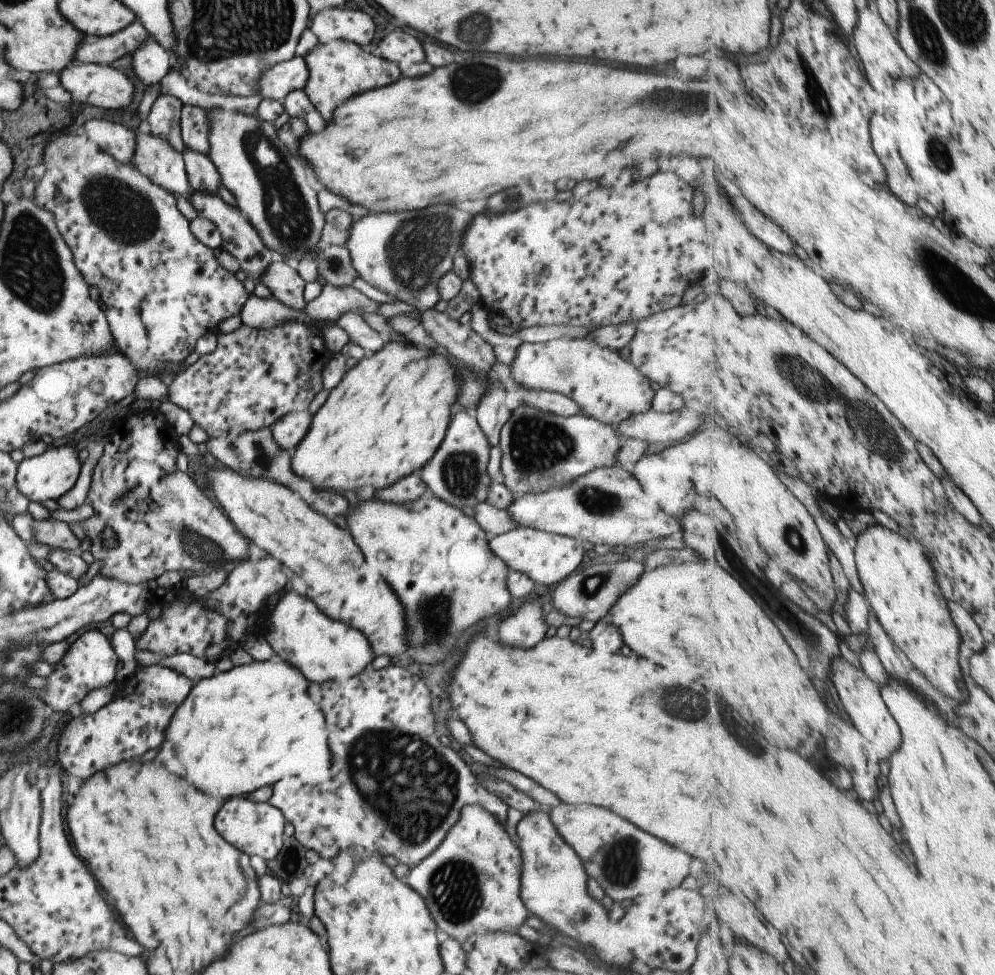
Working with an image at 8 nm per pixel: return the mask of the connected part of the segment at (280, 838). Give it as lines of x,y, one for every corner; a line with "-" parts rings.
248,796
230,798
224,802
224,806
216,814
216,830
218,834
228,840
238,850
244,850
249,857
260,856
270,862
276,858
284,842
284,824
286,819
282,811
269,802
254,802

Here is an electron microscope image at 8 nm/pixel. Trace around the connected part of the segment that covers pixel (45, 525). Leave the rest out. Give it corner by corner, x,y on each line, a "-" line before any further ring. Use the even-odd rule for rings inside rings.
33,520
34,541
54,549
75,551
81,541
70,530
67,522
54,520

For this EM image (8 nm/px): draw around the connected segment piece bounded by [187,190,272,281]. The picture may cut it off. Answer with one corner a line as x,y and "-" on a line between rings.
191,190
190,198
188,202
197,211
198,217
206,218
210,222
216,224
220,236
222,236
222,246
226,248
232,256
236,257
238,262
240,262
241,268
244,272
248,272
250,277
254,281
260,281
262,274
266,272
268,264
271,262
270,254
271,251
266,248
266,245
260,240
258,232
256,229
248,222
248,219
242,214
242,212
237,208
237,206
230,206
226,204
219,194
202,194
200,190

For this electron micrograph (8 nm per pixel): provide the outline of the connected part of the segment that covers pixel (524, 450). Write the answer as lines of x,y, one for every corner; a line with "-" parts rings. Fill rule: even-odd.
520,405
501,428
499,447
502,454
497,469
502,472
503,483
513,497
522,498
530,490
538,494
568,486
596,468
619,466
616,454
620,452
621,438
616,426
603,425
585,414
563,417

